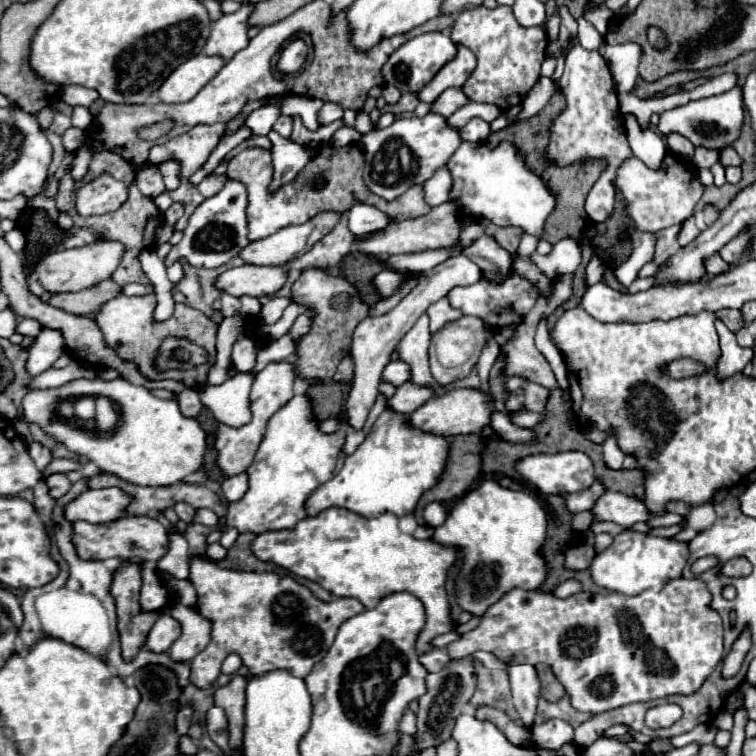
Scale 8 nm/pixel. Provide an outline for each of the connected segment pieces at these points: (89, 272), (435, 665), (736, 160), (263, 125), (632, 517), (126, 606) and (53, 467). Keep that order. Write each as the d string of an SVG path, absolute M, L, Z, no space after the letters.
M91 242L83 248L73 248L73 250L63 250L43 256L41 262L35 266L35 274L43 290L51 294L81 292L109 278L121 260L121 254L123 254L123 244L119 242Z
M433 648L433 650L425 652L425 654L419 658L419 662L425 666L427 672L439 672L439 670L443 670L443 668L447 666L447 662L451 662L451 658L449 658L449 654L447 654L445 650Z
M723 148L721 150L721 164L723 166L741 166L743 160L739 158L739 154L733 148Z
M267 104L259 110L253 110L245 120L243 126L247 126L251 130L251 134L269 134L269 130L273 128L273 124L281 115L281 110L275 110L273 104Z
M603 492L595 506L593 506L593 520L595 522L617 522L623 528L645 522L651 518L651 512L643 506L639 498L631 498L619 492Z
M123 562L113 574L111 596L117 608L117 630L125 662L131 662L143 648L151 626L159 618L159 612L139 610L139 586L141 568L135 562Z
M51 460L49 466L43 470L43 480L51 474L57 474L57 472L69 472L69 470L79 470L81 464L75 462L75 460Z

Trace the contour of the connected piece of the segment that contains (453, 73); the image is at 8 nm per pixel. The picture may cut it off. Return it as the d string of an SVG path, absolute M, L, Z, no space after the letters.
M457 44L457 56L451 60L451 62L447 62L435 76L433 76L433 80L427 84L427 86L423 86L419 92L417 92L417 98L421 100L421 102L435 102L435 98L443 92L443 90L447 90L447 88L461 88L463 86L463 82L471 76L471 72L475 70L475 66L477 66L477 62L475 62L475 54L467 48L467 46L463 46L463 44Z

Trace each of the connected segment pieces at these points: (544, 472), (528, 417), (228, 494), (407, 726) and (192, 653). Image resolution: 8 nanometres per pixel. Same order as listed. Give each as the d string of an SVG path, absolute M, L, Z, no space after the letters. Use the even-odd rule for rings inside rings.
M583 452L525 456L515 462L515 470L543 494L569 494L593 486L593 466Z
M523 410L511 414L511 424L515 424L515 426L531 428L531 426L535 426L535 422L539 422L539 414L527 414Z
M245 472L223 480L223 496L225 496L229 502L235 502L235 500L243 498L245 492L247 492L247 474L245 474Z
M409 708L403 712L403 718L399 720L399 730L409 736L415 734L415 720L413 720L413 712Z
M183 604L169 606L163 612L177 618L183 626L181 636L169 648L171 660L173 662L191 662L207 646L207 642L209 642L207 626L211 626L211 622L203 622L203 618L199 618L197 610L191 610L189 606L183 606Z

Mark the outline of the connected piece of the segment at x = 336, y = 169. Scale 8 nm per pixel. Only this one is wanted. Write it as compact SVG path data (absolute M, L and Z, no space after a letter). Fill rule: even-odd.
M349 144L345 148L321 146L321 152L299 172L299 176L291 184L283 186L283 190L277 190L275 194L267 194L267 182L271 180L271 154L267 150L249 148L239 152L227 164L225 176L237 182L243 182L247 188L247 238L249 240L261 240L277 232L279 228L285 228L291 224L305 224L317 214L327 210L345 212L351 208L355 198L379 208L391 220L397 220L397 222L419 218L431 210L431 206L423 202L423 190L419 190L419 186L411 186L405 194L401 194L391 202L373 194L363 182L363 164L365 162L361 162L361 148L357 144Z

